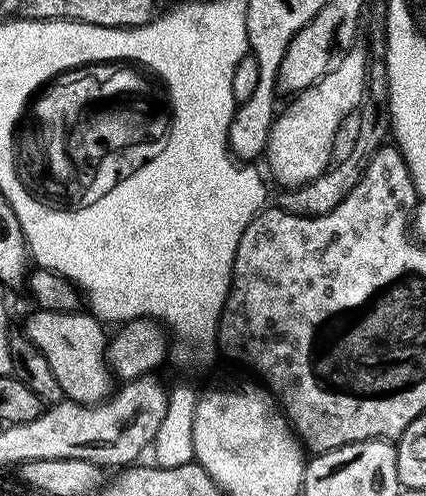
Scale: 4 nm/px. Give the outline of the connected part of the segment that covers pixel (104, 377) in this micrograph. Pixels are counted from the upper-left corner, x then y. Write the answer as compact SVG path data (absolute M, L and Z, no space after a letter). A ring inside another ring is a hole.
M41 309L34 312L22 327L23 333L42 353L44 360L48 360L48 365L52 367L52 373L55 374L56 380L60 380L63 395L74 402L82 403L83 406L92 406L103 401L111 393L112 375L106 364L108 336L103 330L105 327L101 321L86 312L54 312Z

